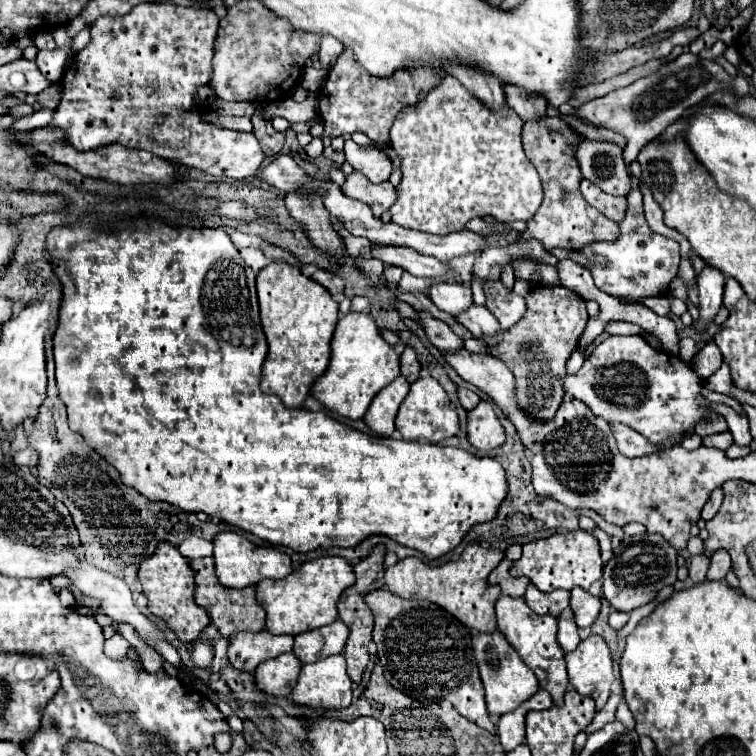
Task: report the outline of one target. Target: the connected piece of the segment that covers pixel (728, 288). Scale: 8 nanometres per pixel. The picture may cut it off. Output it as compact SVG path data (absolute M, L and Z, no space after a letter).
M726 278L726 286L724 286L724 306L728 310L732 310L732 306L736 306L736 302L744 296L742 286L734 280L734 278Z

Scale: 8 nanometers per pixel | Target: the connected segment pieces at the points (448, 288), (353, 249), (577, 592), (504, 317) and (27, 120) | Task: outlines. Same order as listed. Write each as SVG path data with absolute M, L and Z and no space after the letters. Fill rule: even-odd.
M434 282L430 286L428 298L442 310L452 316L462 314L472 306L472 290L466 284L460 282Z
M330 216L330 220L332 220L332 224L334 224L334 230L340 234L340 238L342 238L342 242L344 242L348 254L354 254L356 258L360 258L360 254L370 246L370 242L368 242L366 238L356 238L356 236L352 236L352 234L346 230L346 226L342 226L342 222L336 220L334 216Z
M572 588L570 608L574 612L578 628L586 628L586 626L592 626L592 622L600 614L600 598L592 596L590 592L586 592L582 588Z
M492 282L488 286L490 286L490 294L486 298L486 306L498 318L500 326L504 330L508 330L510 326L514 326L524 316L526 302L524 302L524 298L516 296L514 292L500 290L500 288L504 288L502 284L500 286L494 286L494 282ZM492 288L496 288L496 290L492 290ZM494 292L496 292L496 298L494 298Z
M45 108L34 112L31 115L22 117L14 122L10 127L11 132L25 132L35 128L42 128L49 125L54 110Z

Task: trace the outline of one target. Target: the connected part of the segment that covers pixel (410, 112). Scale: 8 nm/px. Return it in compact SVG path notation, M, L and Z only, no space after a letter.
M446 74L424 100L400 110L390 128L390 146L398 154L402 170L398 200L390 208L392 222L426 234L450 234L464 230L472 218L492 216L498 222L532 220L542 202L542 184L536 168L522 150L522 124L524 122L510 108L492 114L492 110L470 96L456 78Z

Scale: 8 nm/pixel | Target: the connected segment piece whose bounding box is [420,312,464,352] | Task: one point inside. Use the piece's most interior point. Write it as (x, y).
(442, 337)

